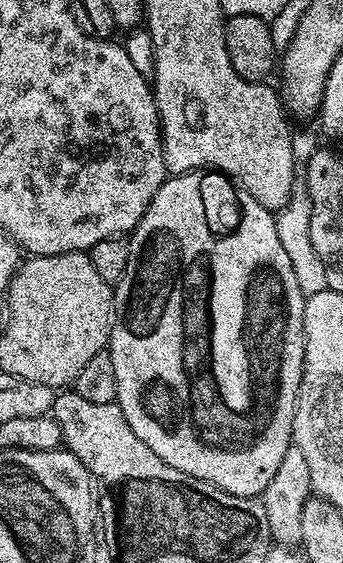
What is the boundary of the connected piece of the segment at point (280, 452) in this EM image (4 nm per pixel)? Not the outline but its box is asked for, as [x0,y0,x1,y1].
[109,168,305,498]

